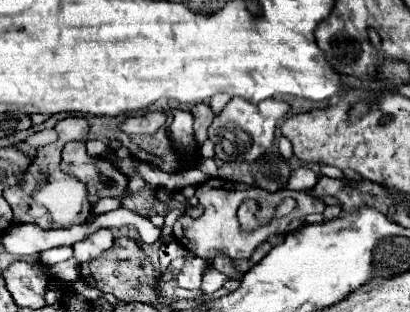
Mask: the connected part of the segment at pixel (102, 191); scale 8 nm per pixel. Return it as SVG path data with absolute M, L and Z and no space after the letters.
M68 142L62 150L60 168L64 173L76 175L88 187L88 201L96 205L102 197L122 199L126 195L128 177L112 165L110 159L95 159L88 155L85 143Z

